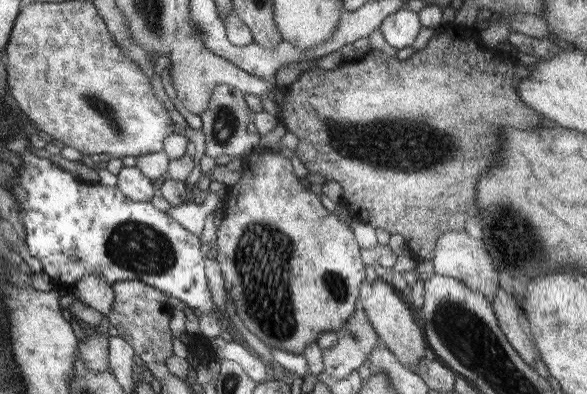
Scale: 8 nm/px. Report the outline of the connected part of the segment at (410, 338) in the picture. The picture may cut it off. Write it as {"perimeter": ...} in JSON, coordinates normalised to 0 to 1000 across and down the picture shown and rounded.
{"perimeter":[[[656,701],[632,716],[632,731],[630,749],[617,764],[617,784],[622,789],[624,805],[652,868],[652,878],[661,883],[675,916],[690,934],[705,931],[712,914],[722,904],[721,888],[727,883],[717,835],[704,815],[707,787],[693,774],[688,754],[673,749],[668,723],[663,721]]]}

